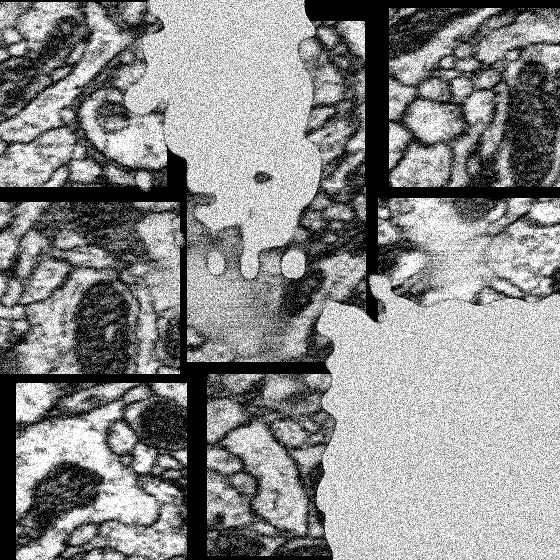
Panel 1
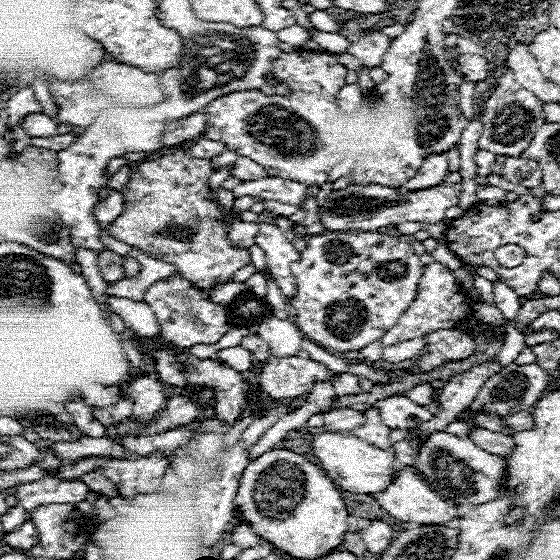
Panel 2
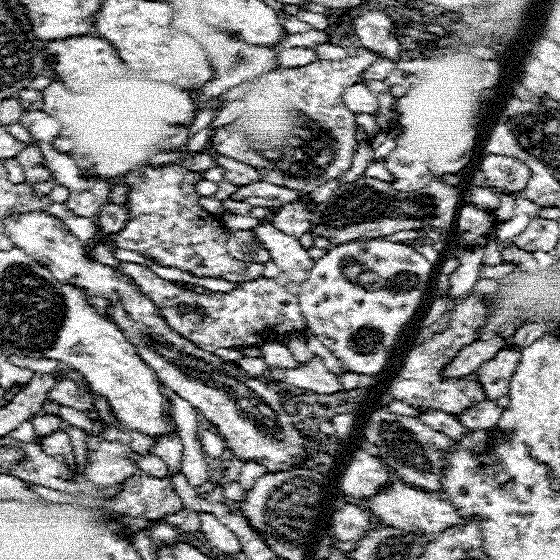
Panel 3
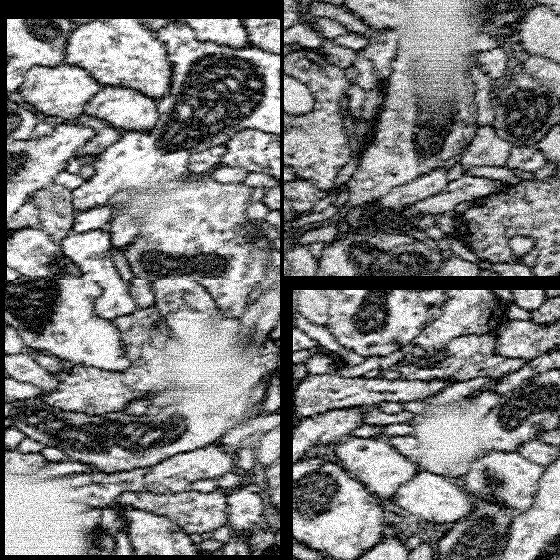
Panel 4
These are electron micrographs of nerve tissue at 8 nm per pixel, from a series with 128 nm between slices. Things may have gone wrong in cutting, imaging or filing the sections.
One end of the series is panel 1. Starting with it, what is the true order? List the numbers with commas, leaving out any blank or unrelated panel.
1, 4, 2, 3

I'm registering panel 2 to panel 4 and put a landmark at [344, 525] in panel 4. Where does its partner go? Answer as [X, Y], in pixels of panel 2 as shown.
[307, 509]

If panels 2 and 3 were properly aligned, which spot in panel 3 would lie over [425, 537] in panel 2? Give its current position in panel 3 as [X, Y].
[404, 529]

